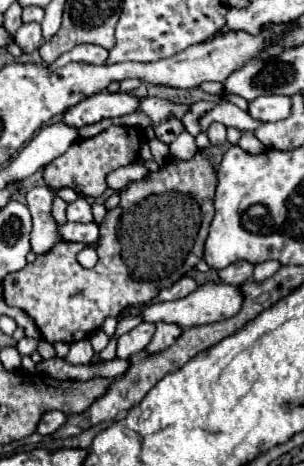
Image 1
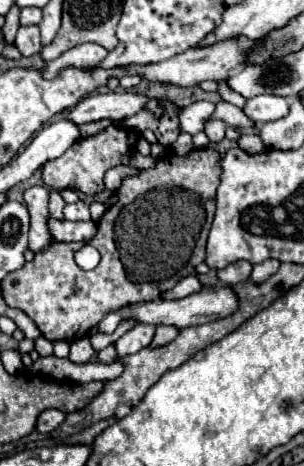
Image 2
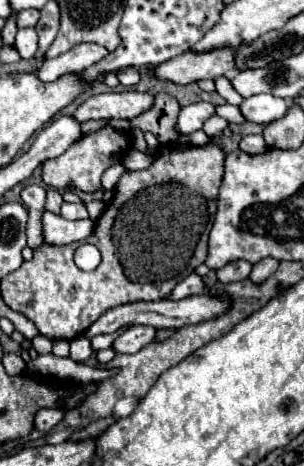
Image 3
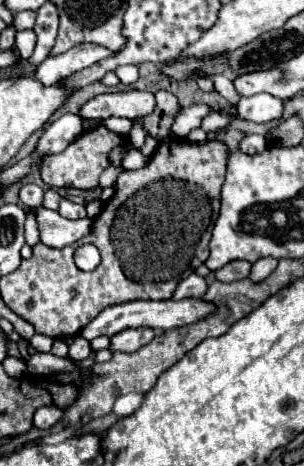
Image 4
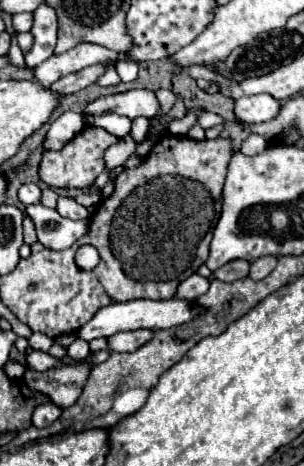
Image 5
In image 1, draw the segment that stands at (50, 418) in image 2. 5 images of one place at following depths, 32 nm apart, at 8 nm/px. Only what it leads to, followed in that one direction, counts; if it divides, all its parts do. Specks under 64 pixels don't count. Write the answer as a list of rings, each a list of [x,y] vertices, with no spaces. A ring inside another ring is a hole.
[[[58,410],[48,412],[48,414],[42,416],[42,420],[40,420],[40,424],[38,424],[38,434],[50,436],[50,434],[54,434],[54,432],[56,432],[60,426],[64,426],[64,424],[66,424],[66,416],[64,416],[62,412],[58,412]]]

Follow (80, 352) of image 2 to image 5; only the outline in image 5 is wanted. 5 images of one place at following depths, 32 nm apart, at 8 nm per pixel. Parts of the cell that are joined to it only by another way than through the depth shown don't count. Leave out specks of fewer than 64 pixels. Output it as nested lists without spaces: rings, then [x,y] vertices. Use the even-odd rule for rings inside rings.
[[[76,336],[76,340],[68,346],[68,358],[72,358],[74,362],[84,362],[90,358],[90,348],[88,348],[88,342],[82,340],[80,336]]]

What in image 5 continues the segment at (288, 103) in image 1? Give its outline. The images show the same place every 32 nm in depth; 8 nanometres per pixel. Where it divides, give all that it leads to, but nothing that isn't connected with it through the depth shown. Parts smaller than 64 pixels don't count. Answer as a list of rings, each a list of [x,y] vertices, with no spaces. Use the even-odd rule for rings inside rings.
[[[256,94],[256,96],[242,96],[234,104],[234,114],[238,120],[246,124],[258,124],[268,122],[276,118],[282,110],[282,104],[268,96],[268,94]]]

